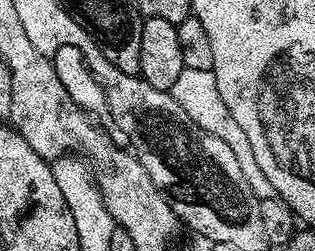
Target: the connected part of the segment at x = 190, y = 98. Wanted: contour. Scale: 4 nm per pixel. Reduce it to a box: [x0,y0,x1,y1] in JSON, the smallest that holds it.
[172,68,275,200]

